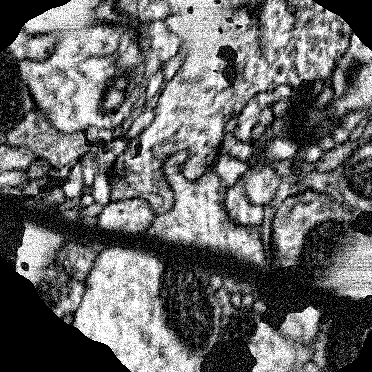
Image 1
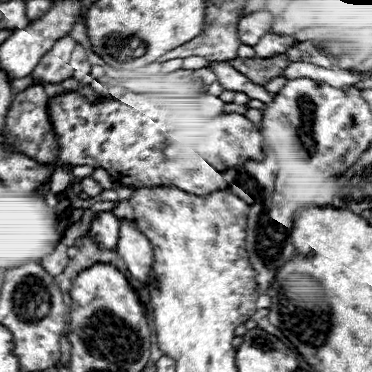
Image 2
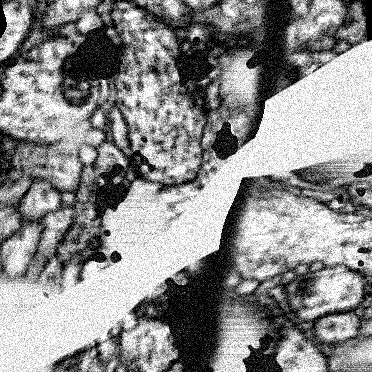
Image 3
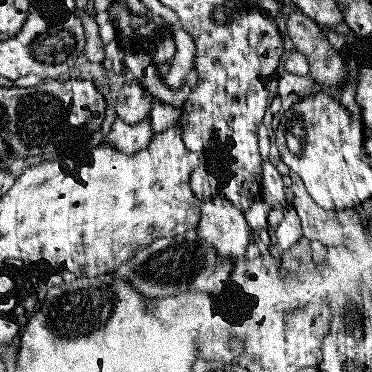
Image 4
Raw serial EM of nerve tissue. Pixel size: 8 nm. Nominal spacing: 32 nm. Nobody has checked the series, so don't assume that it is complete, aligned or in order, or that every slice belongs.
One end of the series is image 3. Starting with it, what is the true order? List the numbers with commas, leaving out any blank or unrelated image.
3, 2, 4, 1

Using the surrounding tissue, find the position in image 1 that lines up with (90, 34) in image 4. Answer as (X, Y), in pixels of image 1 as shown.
(343, 154)

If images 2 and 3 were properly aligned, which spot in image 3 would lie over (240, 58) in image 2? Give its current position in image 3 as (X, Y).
(76, 198)

